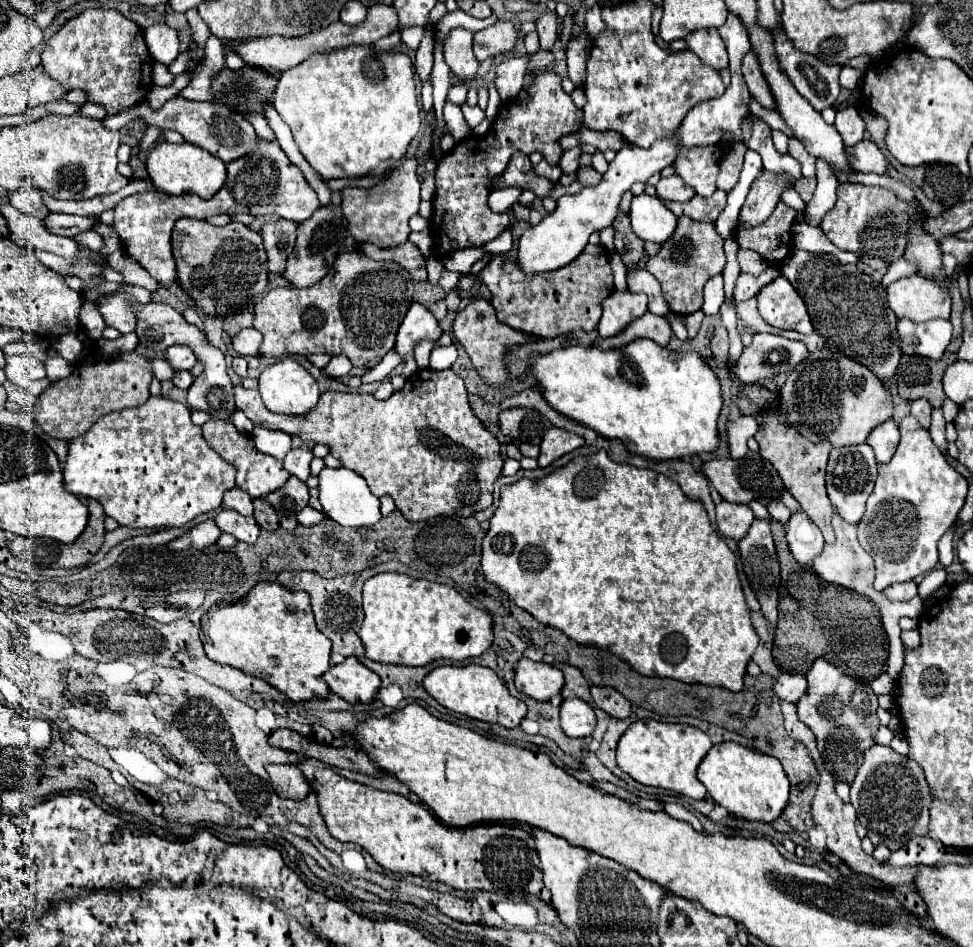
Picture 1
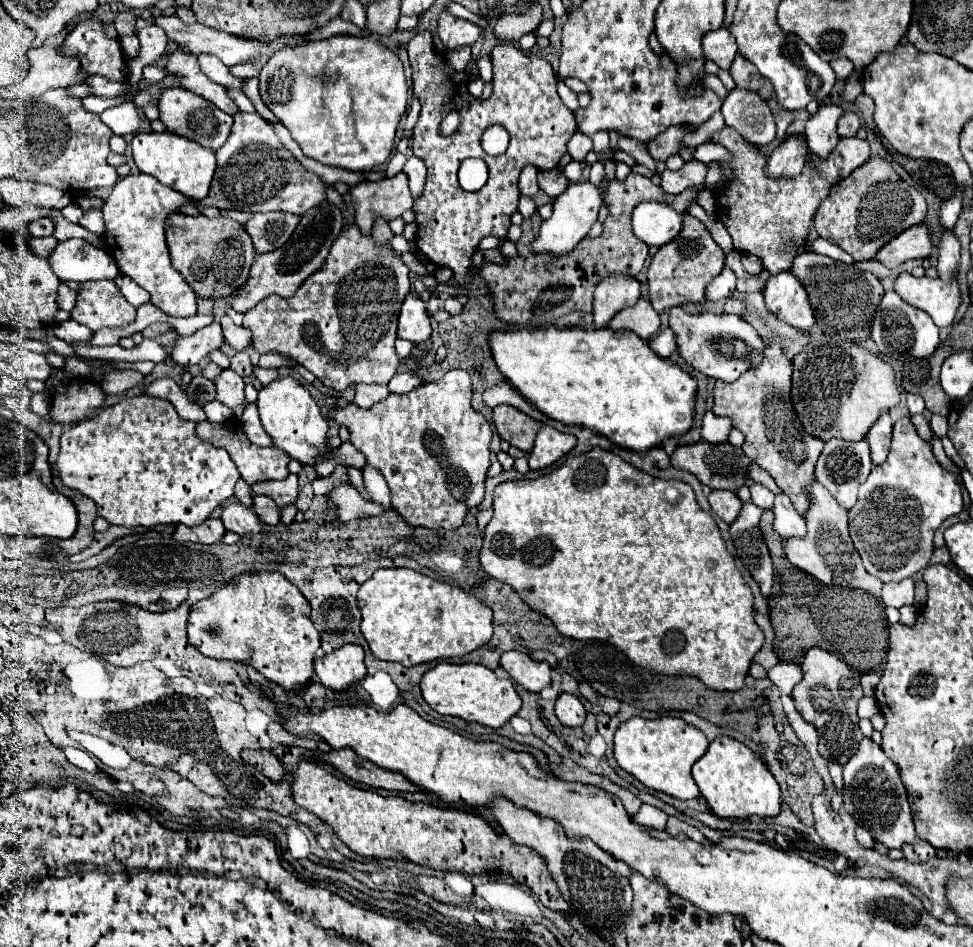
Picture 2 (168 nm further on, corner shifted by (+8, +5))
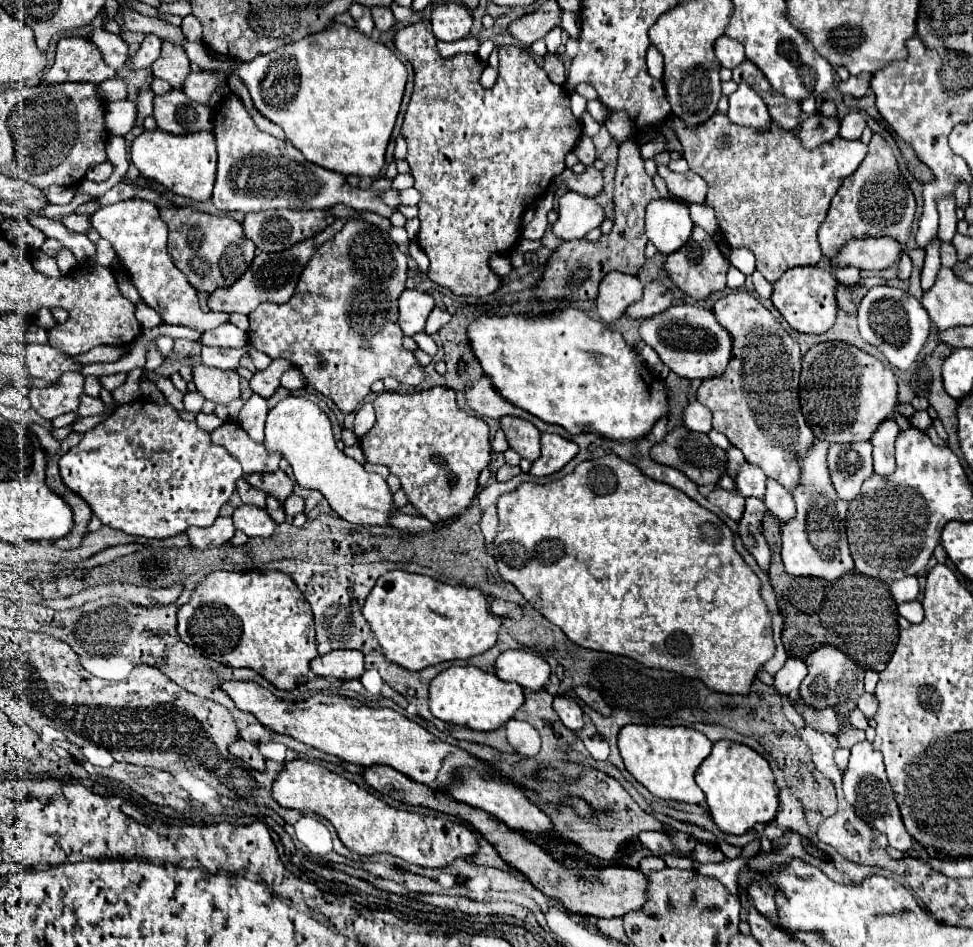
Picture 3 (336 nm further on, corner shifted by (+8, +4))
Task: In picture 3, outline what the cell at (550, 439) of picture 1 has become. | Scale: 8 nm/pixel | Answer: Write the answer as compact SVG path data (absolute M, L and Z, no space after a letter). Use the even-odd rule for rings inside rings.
M543 433L541 435L541 457L531 465L529 473L535 477L557 473L577 455L577 451L579 451L577 443L557 433Z

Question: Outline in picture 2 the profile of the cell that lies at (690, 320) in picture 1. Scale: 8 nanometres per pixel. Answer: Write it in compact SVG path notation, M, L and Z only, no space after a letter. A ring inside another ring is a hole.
M675 306L669 310L669 328L675 332L677 352L681 358L709 378L717 378L723 382L735 382L745 368L753 368L761 360L763 338L757 330L733 314L687 314L683 308Z

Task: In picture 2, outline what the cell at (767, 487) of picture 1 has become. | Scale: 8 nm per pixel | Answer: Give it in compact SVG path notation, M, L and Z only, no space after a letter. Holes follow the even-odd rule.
M699 440L693 444L685 444L679 446L673 454L671 454L671 464L677 470L687 470L691 474L695 474L701 484L707 484L713 490L737 490L745 484L745 476L747 476L747 468L751 464L751 460L743 454L741 448L731 446L729 442L721 442L721 444L709 444L707 440Z

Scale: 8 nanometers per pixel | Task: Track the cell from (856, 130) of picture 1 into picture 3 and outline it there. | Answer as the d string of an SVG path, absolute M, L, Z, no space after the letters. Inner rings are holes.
M851 111L849 115L845 115L841 119L841 129L839 129L839 137L843 139L859 139L861 133L865 129L865 119L861 113Z

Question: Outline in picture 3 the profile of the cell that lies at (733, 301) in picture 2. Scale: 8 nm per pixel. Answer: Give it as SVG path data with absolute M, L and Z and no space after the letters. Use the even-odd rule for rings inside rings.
M731 291L713 305L717 321L729 329L733 335L733 357L727 365L723 377L705 379L697 389L697 399L701 405L709 407L713 413L713 429L727 435L733 447L741 449L747 463L761 467L767 477L779 481L787 491L793 491L799 481L799 457L805 457L813 447L815 435L807 427L805 417L799 407L799 371L801 371L801 351L797 341L793 341L785 329L775 321L775 317L747 291Z

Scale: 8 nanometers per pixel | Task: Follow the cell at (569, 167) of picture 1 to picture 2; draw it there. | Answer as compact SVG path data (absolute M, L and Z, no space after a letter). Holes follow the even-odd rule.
M575 132L573 138L569 140L569 150L567 150L567 152L569 152L571 158L577 160L577 162L583 162L585 156L587 156L587 152L591 152L591 150L593 150L591 138L585 136L585 134L581 134L581 132Z

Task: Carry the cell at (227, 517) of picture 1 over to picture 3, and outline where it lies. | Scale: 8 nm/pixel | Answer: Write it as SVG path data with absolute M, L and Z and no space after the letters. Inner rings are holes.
M241 505L233 513L235 529L243 531L247 537L271 537L277 523L267 515L265 509L255 505Z

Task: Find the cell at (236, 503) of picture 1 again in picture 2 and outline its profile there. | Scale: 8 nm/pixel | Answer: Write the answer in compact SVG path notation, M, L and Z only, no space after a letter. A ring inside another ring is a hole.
M237 480L235 484L235 496L241 504L245 506L253 506L253 492L251 492L251 486L245 484L245 480Z

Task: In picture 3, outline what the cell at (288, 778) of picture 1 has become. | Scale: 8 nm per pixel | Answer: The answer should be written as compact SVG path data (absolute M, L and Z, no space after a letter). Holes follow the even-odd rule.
M239 739L239 741L235 741L235 743L229 747L229 751L231 751L235 757L243 759L249 767L253 767L253 769L257 769L257 771L263 771L263 769L265 769L265 757L261 755L261 751L259 751L259 747L257 747L255 743L249 743L249 741Z

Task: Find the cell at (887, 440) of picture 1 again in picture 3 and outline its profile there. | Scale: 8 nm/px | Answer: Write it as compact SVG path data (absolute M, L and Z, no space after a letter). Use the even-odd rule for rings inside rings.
M885 419L879 427L877 433L873 433L871 443L873 443L873 465L877 475L891 475L895 469L895 451L893 443L899 433L899 427L893 419Z

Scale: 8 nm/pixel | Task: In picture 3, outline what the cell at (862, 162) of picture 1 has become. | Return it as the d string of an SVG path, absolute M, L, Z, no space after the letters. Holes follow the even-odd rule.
M715 113L713 117L709 117L707 121L703 121L701 125L695 125L695 127L685 125L685 121L673 117L673 121L671 121L671 129L675 131L677 139L679 139L681 145L683 145L683 151L685 151L683 155L685 155L685 159L689 161L689 167L691 167L697 175L701 175L701 177L707 181L707 185L709 185L709 193L707 193L705 203L711 205L711 207L715 209L717 223L719 223L719 227L721 227L725 239L727 239L727 243L731 243L733 247L745 247L745 249L751 249L751 251L755 253L755 259L757 259L757 271L759 271L769 283L775 283L775 281L777 281L787 269L791 269L791 267L815 265L815 263L821 259L821 247L819 247L819 241L817 241L817 229L819 229L821 221L825 219L827 209L829 209L829 203L831 203L833 195L837 193L837 189L841 187L843 179L849 177L849 175L861 165L861 161L865 159L865 155L867 155L867 145L865 145L865 143L861 143L861 141L847 141L847 139L835 137L833 141L829 141L829 143L825 143L825 145L819 145L819 147L807 151L807 149L801 147L801 143L799 143L799 139L797 139L795 133L777 127L775 123L771 125L771 131L769 131L769 133L757 133L757 131L753 131L753 129L739 127L739 125L731 123L731 121L727 119L727 115L719 115L719 113Z

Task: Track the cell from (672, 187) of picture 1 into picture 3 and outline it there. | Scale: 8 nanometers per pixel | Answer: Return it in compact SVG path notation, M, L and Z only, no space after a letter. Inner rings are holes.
M657 167L657 173L667 181L669 193L673 193L679 199L685 199L689 203L703 203L707 195L707 183L703 177L697 177L697 173L675 173L669 167Z

